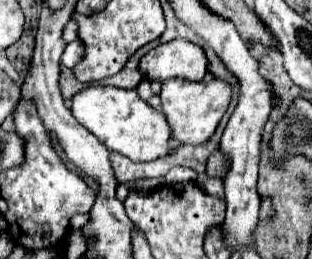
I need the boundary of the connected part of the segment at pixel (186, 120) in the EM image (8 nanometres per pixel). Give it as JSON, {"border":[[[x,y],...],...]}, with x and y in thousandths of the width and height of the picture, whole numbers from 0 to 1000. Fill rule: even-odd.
{"border":[[[699,301],[667,317],[609,317],[609,309],[532,309],[519,317],[519,432],[532,471],[545,479],[551,525],[577,556],[654,556],[692,502],[699,471],[712,463],[731,402],[737,402],[737,332]]]}

